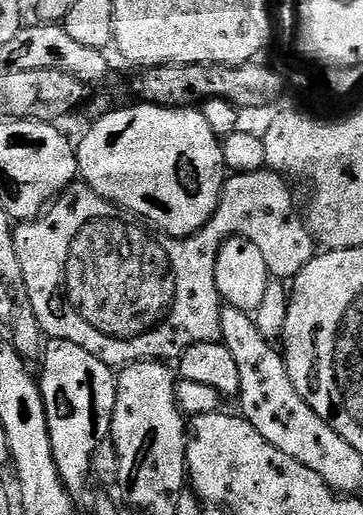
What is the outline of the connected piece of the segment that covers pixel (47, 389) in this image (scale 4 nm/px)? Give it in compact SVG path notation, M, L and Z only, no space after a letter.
M63 338L45 343L41 355L40 385L48 416L48 432L52 440L52 456L62 477L62 483L72 496L79 496L92 482L94 453L101 442L110 436L110 425L116 408L116 374L92 352Z

